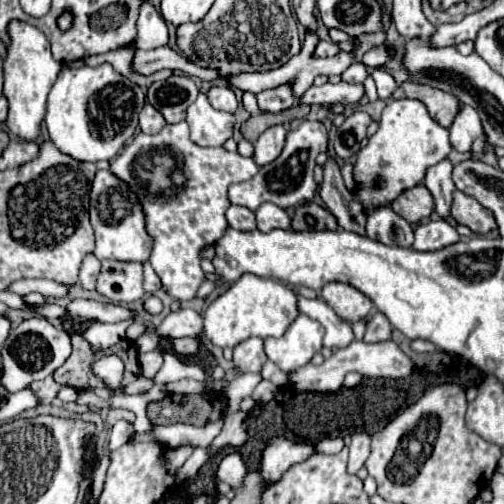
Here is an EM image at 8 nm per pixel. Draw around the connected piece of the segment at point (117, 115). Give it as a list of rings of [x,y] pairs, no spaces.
[[[62,65],[60,77],[52,85],[46,109],[46,127],[58,151],[76,161],[112,159],[138,127],[138,113],[144,105],[142,89],[128,77],[116,73],[112,65],[70,69]]]

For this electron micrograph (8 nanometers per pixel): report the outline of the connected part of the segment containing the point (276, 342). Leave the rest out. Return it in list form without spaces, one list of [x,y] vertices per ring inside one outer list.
[[[298,315],[280,339],[264,339],[264,351],[278,369],[288,373],[310,363],[310,359],[322,349],[322,337],[324,327],[318,321],[308,315]]]

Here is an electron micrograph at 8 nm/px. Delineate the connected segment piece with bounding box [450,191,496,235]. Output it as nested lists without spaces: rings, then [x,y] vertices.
[[[454,191],[452,201],[452,217],[460,223],[470,227],[478,235],[488,235],[496,229],[496,221],[488,209],[484,209],[474,197],[468,197],[466,193]]]

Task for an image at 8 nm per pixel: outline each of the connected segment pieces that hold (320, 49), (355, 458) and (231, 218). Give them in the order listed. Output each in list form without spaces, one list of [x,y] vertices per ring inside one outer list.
[[[320,41],[316,51],[314,51],[314,57],[332,57],[338,53],[338,47],[336,43],[326,43],[326,41]]]
[[[354,433],[352,445],[350,445],[350,459],[348,459],[348,473],[358,473],[360,467],[364,467],[366,459],[370,455],[370,437],[366,433]]]
[[[230,205],[228,207],[226,219],[228,219],[230,227],[240,229],[240,231],[252,231],[252,229],[256,229],[256,217],[254,217],[254,213],[250,209],[244,209],[244,207],[238,207],[238,205]]]

